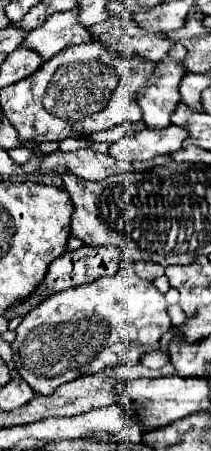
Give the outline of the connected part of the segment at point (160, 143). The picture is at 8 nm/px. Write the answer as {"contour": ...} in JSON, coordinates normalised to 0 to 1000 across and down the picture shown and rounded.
{"contour":[[[796,279],[768,288],[664,288],[540,315],[512,341],[550,355],[711,355],[739,341],[806,341],[863,328],[863,310],[891,306],[872,284]]]}

